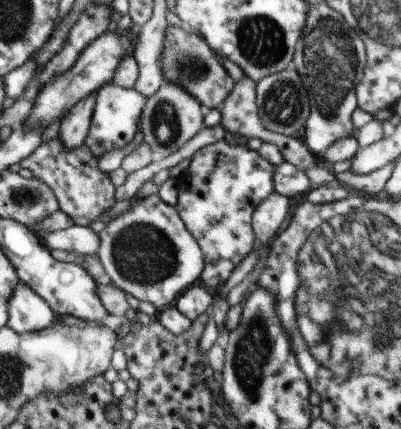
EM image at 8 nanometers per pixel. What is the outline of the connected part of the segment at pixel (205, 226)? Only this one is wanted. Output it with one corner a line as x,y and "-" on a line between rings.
221,139
197,150
185,174
176,178
177,212
204,254
202,282
217,292
238,264
253,251
252,216
255,208
275,192
275,166
258,151

